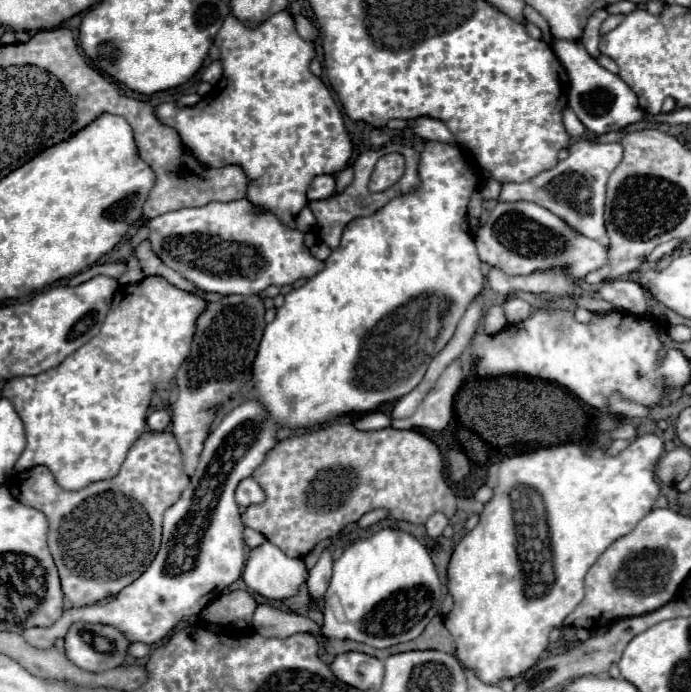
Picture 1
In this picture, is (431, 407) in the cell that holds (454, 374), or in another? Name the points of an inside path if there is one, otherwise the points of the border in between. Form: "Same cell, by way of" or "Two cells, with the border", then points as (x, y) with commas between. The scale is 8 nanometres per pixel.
Same cell, by way of (443, 391)

